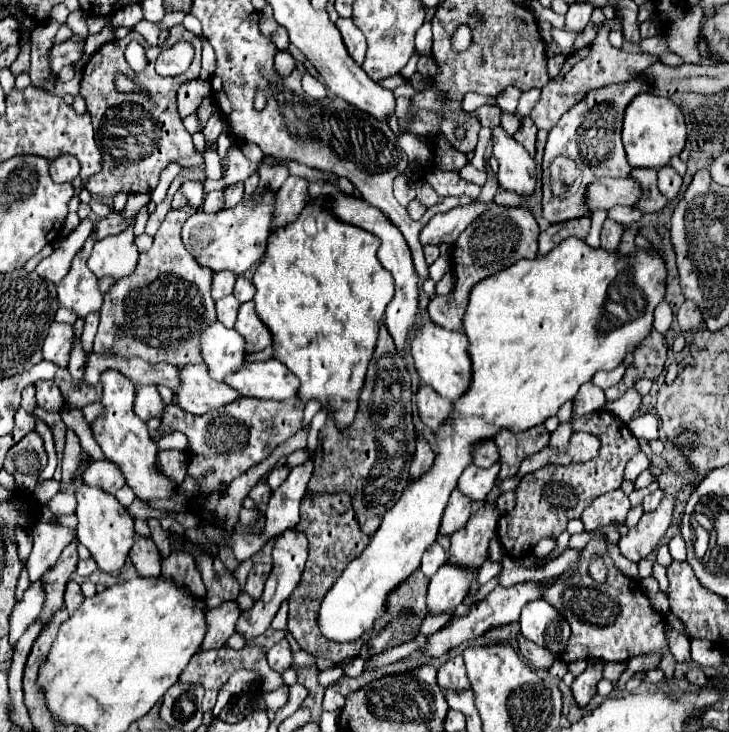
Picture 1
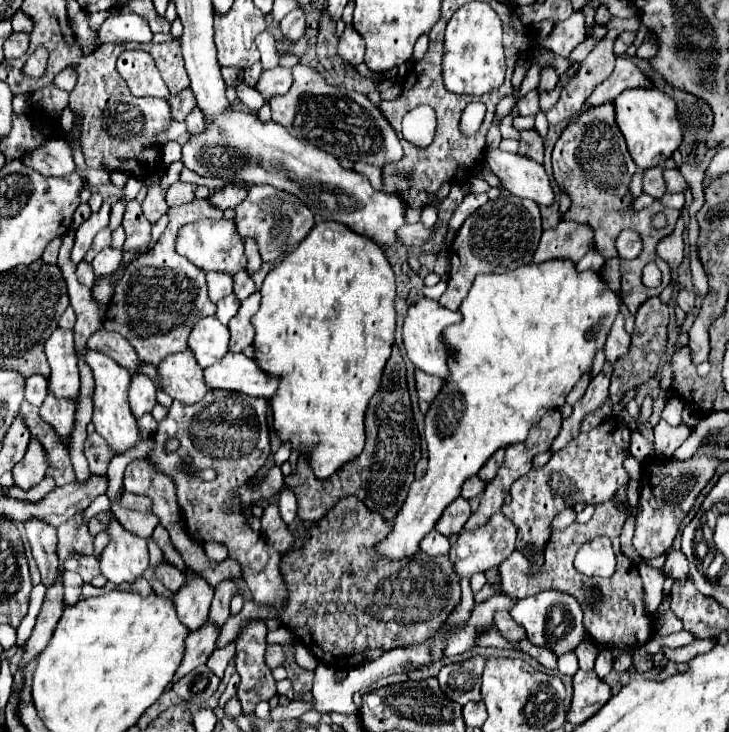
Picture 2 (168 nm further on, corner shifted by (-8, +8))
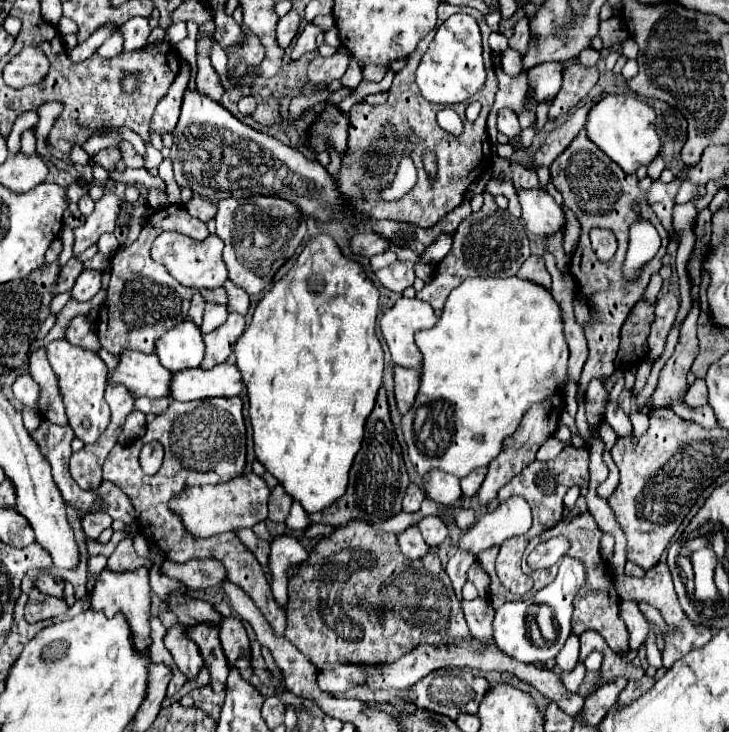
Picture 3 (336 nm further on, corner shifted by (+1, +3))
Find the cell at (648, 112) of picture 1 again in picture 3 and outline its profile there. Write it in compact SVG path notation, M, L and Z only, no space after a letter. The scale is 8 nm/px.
M606 95L600 103L596 103L590 111L586 131L588 137L626 173L634 173L642 165L650 165L662 149L660 137L656 133L656 115L654 109L632 97L632 95Z

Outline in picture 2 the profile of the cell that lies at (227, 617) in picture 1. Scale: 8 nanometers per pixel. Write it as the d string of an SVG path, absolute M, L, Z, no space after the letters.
M207 622L203 628L199 628L195 634L189 634L185 638L185 656L173 676L173 680L169 682L167 690L171 690L171 686L181 680L183 676L187 676L191 670L195 670L197 666L205 664L213 652L213 646L219 638L219 628L211 622Z

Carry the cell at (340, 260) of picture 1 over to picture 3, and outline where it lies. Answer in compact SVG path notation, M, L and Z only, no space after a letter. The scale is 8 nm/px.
M316 235L312 237L304 249L298 253L294 265L290 267L290 271L286 273L286 277L282 277L280 281L276 281L272 285L272 289L260 299L260 303L254 309L252 315L252 323L250 327L242 333L242 337L238 339L238 343L234 345L234 355L236 355L236 365L242 373L242 379L246 383L248 389L248 403L250 403L250 421L252 421L252 429L254 429L254 451L258 461L284 485L286 493L300 501L304 511L314 513L320 511L324 507L328 507L330 503L334 503L334 499L338 499L340 495L344 495L346 485L348 485L348 471L350 465L360 449L362 437L364 437L364 421L370 415L374 401L376 401L376 393L382 385L382 369L384 369L384 351L382 351L382 343L376 337L376 315L378 315L378 299L380 299L380 291L378 287L368 279L364 267L358 261L348 259L338 243L330 237L330 235Z

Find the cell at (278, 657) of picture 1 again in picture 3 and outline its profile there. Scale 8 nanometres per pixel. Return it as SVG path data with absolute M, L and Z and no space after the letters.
M222 615L222 627L220 627L220 643L228 657L228 665L236 665L242 673L242 677L250 679L254 675L252 669L252 657L250 657L250 639L246 635L244 625L238 617L224 617Z

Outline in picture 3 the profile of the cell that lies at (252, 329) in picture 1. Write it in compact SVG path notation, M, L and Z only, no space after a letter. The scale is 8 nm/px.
M230 313L222 327L204 335L206 355L204 355L204 361L202 361L202 369L212 369L214 365L226 361L226 357L232 353L234 343L244 333L244 329L246 329L244 317L240 313Z

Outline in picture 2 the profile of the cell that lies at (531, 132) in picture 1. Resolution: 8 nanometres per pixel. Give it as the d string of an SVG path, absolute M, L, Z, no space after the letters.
M523 130L521 132L521 142L519 142L519 154L527 156L539 164L543 164L543 142L539 134L533 130Z

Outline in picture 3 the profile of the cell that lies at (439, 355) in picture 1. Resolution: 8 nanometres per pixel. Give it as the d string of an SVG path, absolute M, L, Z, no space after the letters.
M400 297L392 309L380 319L382 335L392 353L392 361L400 367L418 369L422 367L422 353L414 343L414 333L430 329L438 323L434 309L420 299Z

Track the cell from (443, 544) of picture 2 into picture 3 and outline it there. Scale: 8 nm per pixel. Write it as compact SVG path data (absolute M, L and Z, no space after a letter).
M416 525L398 535L398 545L408 559L422 559L426 553L430 553L430 545L424 543L420 529Z

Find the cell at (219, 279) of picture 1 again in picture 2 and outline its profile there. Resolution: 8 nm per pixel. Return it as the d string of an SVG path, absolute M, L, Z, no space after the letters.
M207 272L207 292L209 292L209 300L211 302L219 302L227 294L231 294L233 292L231 290L231 282L233 282L233 278L229 274Z

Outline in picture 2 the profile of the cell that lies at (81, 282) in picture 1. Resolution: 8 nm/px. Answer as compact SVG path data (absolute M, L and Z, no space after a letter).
M81 262L81 264L77 266L77 278L79 278L79 282L81 282L83 286L87 286L87 288L93 286L95 274L93 274L93 270L91 270L91 266L89 266L87 262Z

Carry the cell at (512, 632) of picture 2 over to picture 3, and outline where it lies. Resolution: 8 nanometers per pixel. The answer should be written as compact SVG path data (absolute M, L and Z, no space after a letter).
M474 599L474 601L464 601L462 603L462 611L464 617L468 621L470 633L478 639L482 639L484 643L494 643L492 637L492 621L494 621L494 607L490 603L490 599Z

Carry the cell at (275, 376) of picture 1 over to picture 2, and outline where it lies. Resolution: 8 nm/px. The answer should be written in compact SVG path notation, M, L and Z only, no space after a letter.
M225 354L223 360L203 370L205 386L211 390L235 390L247 396L271 398L277 390L277 384L269 384L271 378L259 370L253 358L245 354Z

